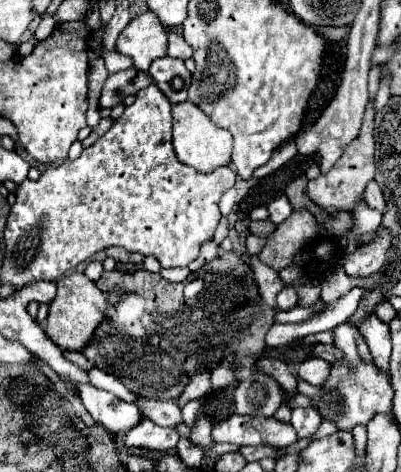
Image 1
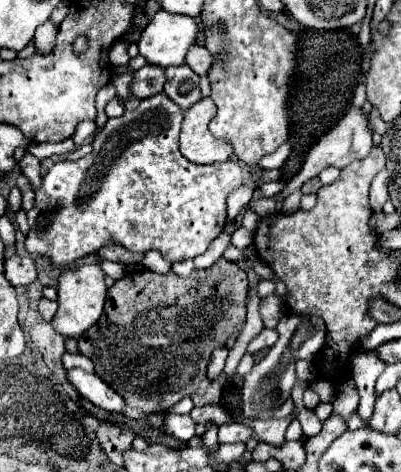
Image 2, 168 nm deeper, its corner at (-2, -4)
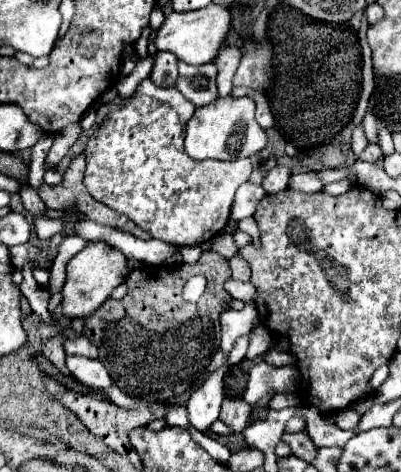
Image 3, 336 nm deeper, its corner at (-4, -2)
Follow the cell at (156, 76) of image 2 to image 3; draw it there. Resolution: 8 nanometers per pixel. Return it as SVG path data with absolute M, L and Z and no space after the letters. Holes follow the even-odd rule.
M158 52L150 78L160 86L172 86L178 78L178 58L172 52Z

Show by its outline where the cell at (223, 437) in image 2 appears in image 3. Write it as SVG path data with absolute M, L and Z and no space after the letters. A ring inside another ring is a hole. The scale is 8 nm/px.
M224 398L222 410L220 410L220 420L226 422L234 432L242 432L248 424L250 410L252 408L242 398Z

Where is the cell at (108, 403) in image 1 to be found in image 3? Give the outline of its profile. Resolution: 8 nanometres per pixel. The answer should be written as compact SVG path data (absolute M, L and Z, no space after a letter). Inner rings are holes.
M66 356L66 368L88 388L92 390L106 390L112 380L106 372L106 368L102 366L102 362L98 358L84 358L84 356Z

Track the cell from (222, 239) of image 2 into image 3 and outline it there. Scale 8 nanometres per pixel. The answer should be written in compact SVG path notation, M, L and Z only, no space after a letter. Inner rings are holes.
M220 234L220 236L214 238L214 248L212 250L222 254L226 260L230 260L236 254L238 248L236 248L236 244L232 240L232 234Z

